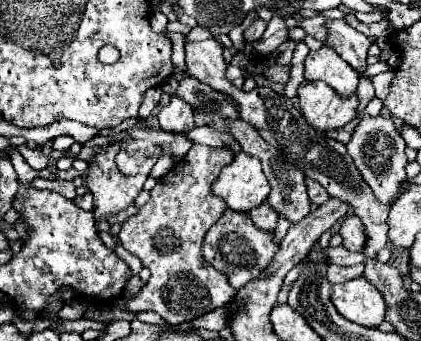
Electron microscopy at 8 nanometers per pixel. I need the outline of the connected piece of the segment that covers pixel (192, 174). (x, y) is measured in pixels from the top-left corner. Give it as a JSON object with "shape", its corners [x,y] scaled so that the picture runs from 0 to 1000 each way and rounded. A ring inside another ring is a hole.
{"shape":[[[456,425],[447,455],[375,525],[371,548],[356,560],[356,589],[290,660],[280,683],[285,713],[309,742],[328,748],[342,783],[361,795],[352,836],[323,871],[285,883],[295,906],[371,912],[404,941],[404,953],[428,953],[508,912],[513,894],[537,894],[561,865],[561,848],[537,812],[489,777],[480,754],[485,689],[537,613],[537,595],[523,578],[508,578],[504,537],[546,472],[556,472],[556,449],[542,437]]]}

